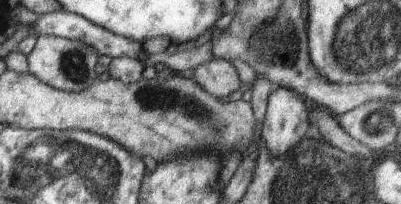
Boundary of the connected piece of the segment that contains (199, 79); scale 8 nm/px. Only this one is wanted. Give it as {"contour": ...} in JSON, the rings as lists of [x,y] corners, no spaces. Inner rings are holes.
{"contour":[[[213,57],[210,63],[197,66],[193,70],[193,80],[217,99],[234,95],[237,89],[244,87],[238,80],[234,67],[223,58]]]}

